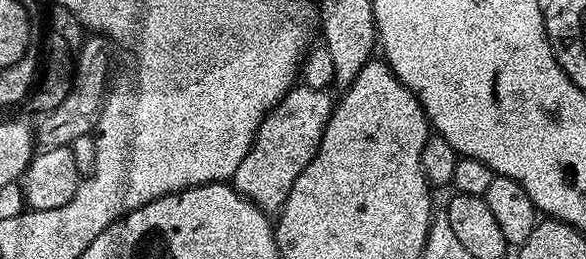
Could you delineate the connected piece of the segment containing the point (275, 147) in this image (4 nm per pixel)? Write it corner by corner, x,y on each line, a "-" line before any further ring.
302,84
292,86
259,125
249,152
235,173
235,191
257,204
257,208
264,210
267,215
278,215
289,196
289,188
293,188
293,180
297,180
297,176
305,172
305,164
313,160
327,122
331,119
332,109
333,98
325,91

